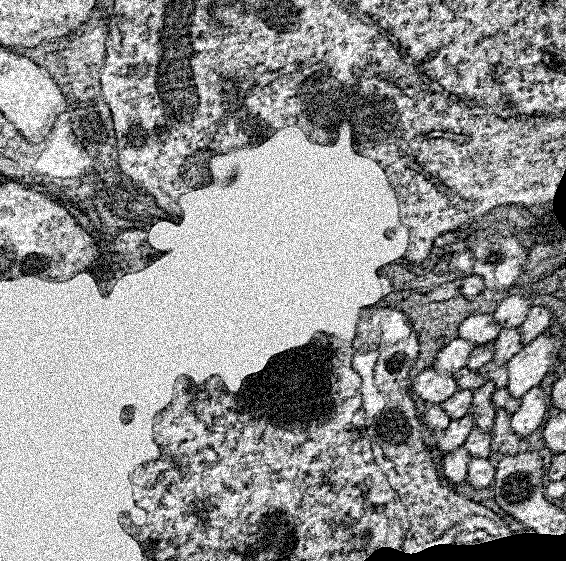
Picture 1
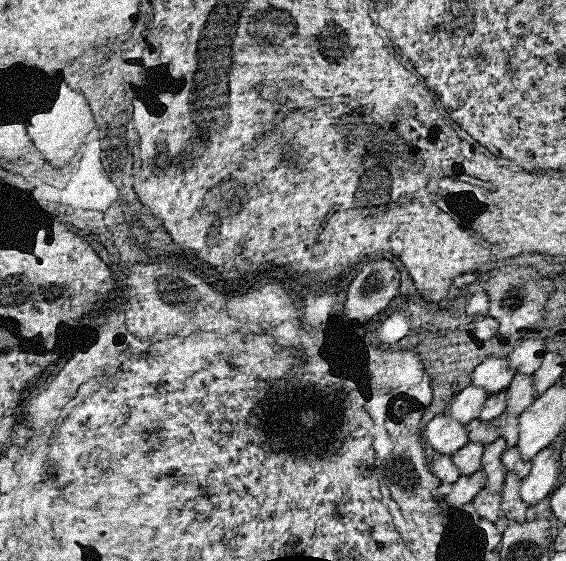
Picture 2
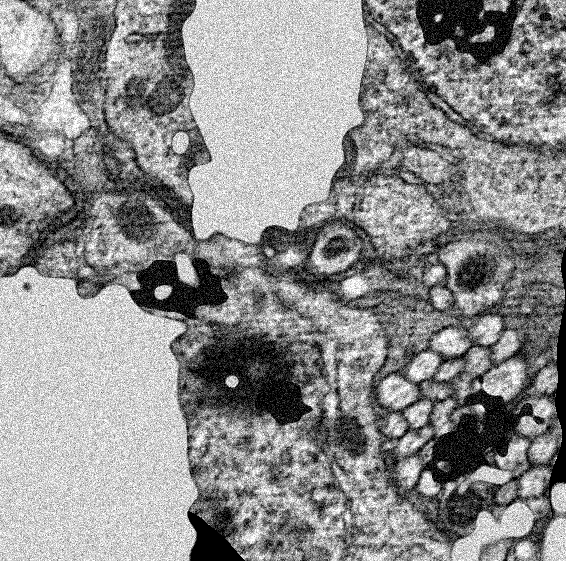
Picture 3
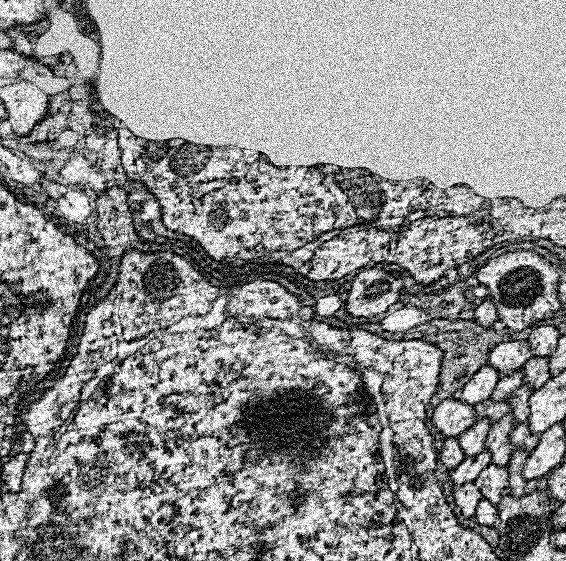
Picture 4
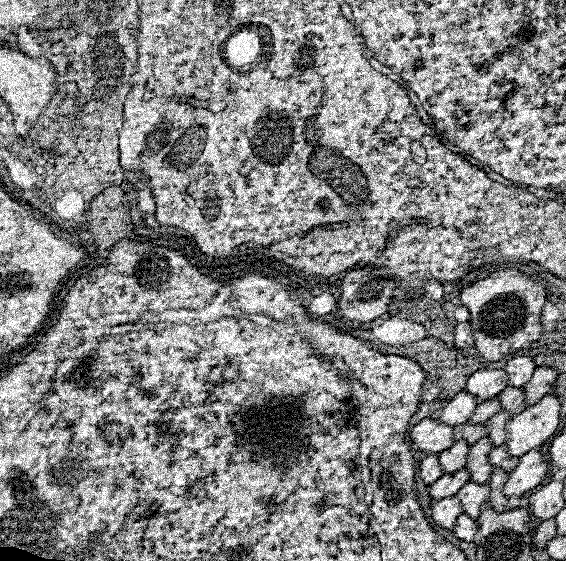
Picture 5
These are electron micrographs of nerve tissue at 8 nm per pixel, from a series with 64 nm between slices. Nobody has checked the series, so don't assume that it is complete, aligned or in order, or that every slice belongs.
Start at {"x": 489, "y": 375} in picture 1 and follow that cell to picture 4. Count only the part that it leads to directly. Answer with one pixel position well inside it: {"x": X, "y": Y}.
{"x": 520, "y": 400}

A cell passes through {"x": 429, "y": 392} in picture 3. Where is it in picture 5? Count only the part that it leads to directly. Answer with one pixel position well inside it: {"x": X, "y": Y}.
{"x": 472, "y": 434}

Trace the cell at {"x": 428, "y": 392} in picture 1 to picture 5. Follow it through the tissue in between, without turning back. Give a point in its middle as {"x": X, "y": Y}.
{"x": 434, "y": 437}

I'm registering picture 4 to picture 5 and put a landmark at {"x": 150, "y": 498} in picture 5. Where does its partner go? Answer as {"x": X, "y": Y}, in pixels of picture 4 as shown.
{"x": 171, "y": 500}

